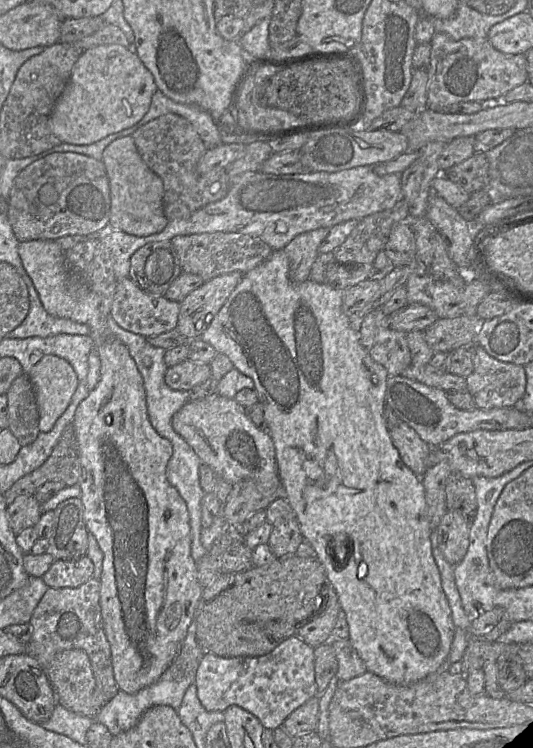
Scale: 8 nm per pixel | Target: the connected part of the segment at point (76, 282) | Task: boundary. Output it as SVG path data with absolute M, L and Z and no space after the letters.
M55 240L20 242L18 253L45 311L50 315L87 325L90 329L89 335L94 340L95 349L99 355L100 379L97 385L89 392L88 396L78 405L72 421L72 427L76 435L81 466L81 476L78 484L81 488L80 499L84 506L84 522L88 532L95 537L103 553L102 572L99 579L101 583L100 606L102 625L111 650L114 678L119 690L133 694L155 683L172 664L179 652L182 641L186 637L187 630L194 620L194 614L203 590L198 581L196 562L191 555L191 528L188 508L179 492L170 484L166 477L166 467L172 456L173 447L170 441L156 432L149 420L143 378L126 345L118 338L110 335L108 316L101 310L101 296L92 291L82 278L68 267L66 253Z

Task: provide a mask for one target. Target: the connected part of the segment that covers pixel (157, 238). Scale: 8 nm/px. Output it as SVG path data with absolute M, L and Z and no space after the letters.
M359 166L338 172L305 172L288 175L265 174L261 171L245 172L234 176L226 196L195 211L187 219L169 220L159 233L148 236L127 234L112 227L109 223L96 237L109 249L117 279L129 277L130 258L149 242L171 241L175 236L212 232L233 232L248 234L267 243L273 250L282 250L297 235L318 228L330 229L346 221L359 221L362 218L391 209L402 198L400 174L377 175L373 166Z

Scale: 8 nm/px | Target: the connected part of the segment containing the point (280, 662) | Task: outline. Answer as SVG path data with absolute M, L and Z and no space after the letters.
M297 636L285 639L270 653L257 657L221 657L203 653L194 679L197 696L202 706L209 712L224 712L230 706L237 705L256 716L265 729L274 731L282 726L293 711L312 697L318 696L314 659L314 648Z

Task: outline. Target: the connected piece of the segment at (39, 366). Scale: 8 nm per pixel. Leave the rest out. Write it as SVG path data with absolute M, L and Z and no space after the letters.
M44 355L27 373L39 411L40 432L50 431L69 406L78 387L77 374L65 359Z

